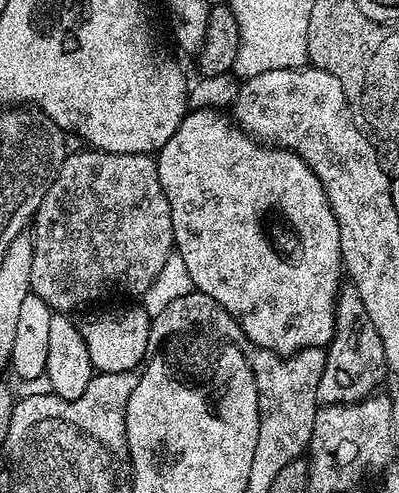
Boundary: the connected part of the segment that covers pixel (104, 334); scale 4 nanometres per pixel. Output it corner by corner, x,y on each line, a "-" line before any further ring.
126,303
130,304
124,305
123,308
95,307
90,310
95,312
88,313
78,324
80,334
84,338
84,346
88,346
88,358
95,373
135,370
147,359
146,347
152,343
150,335
152,317
147,314
141,303

